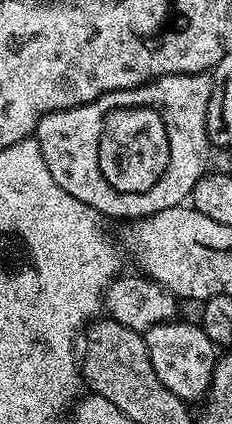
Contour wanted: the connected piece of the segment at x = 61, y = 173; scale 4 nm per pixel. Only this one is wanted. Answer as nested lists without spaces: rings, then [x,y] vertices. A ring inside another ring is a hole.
[[[200,72],[156,76],[148,83],[141,84],[139,88],[108,92],[87,104],[49,112],[44,118],[40,118],[36,139],[40,146],[40,154],[44,154],[44,162],[52,173],[56,186],[60,186],[60,190],[68,190],[68,194],[84,202],[84,206],[92,206],[92,210],[96,210],[103,218],[141,218],[156,214],[160,210],[185,205],[196,182],[207,171],[208,161],[212,156],[212,145],[206,133],[210,81],[209,75]],[[120,104],[148,106],[154,112],[158,112],[166,124],[168,138],[174,148],[174,162],[170,164],[166,178],[154,188],[154,194],[120,196],[114,190],[110,190],[104,180],[100,180],[102,152],[94,150],[96,138],[106,114]]]

